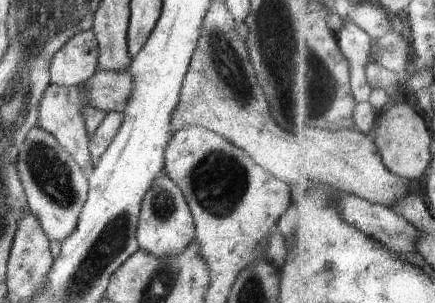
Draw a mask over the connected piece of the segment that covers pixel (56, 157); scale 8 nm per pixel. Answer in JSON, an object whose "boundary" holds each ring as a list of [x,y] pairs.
{"boundary":[[[38,126],[32,128],[17,151],[16,170],[25,191],[29,212],[38,220],[48,241],[62,245],[76,230],[86,203],[89,192],[87,172],[81,169],[54,136]]]}

